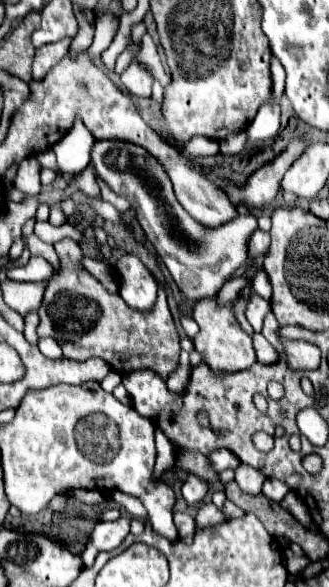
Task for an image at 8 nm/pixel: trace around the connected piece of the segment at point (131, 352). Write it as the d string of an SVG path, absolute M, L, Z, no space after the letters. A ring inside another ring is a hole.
M65 237L53 247L59 255L59 271L49 279L43 303L37 311L41 317L37 327L39 337L55 337L63 355L69 359L85 361L89 357L101 357L119 373L131 373L145 367L167 379L167 375L177 367L181 347L162 286L159 284L155 309L151 313L139 313L129 307L125 311L123 299L119 295L109 295L81 265L83 253L73 239Z

